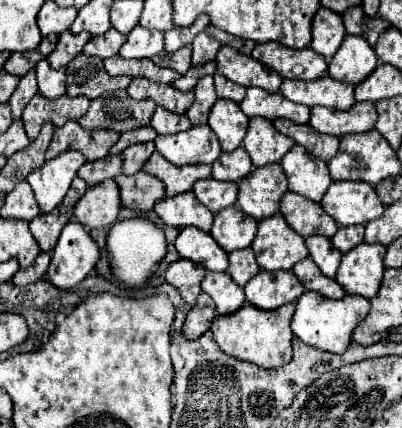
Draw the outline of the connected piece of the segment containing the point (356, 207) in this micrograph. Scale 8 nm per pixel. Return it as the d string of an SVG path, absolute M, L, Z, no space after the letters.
M332 181L320 205L340 227L366 225L384 213L374 187L362 181Z

